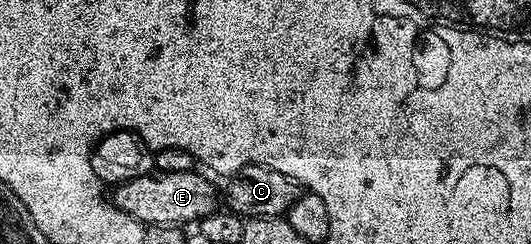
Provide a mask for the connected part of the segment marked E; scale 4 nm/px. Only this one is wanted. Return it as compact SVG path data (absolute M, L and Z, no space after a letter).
M198 170L185 173L165 173L160 171L145 177L130 179L114 188L113 202L125 213L129 213L138 223L156 227L177 227L198 224L200 219L214 214L221 203L221 195Z

